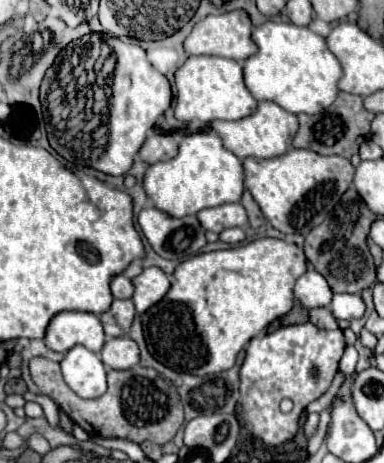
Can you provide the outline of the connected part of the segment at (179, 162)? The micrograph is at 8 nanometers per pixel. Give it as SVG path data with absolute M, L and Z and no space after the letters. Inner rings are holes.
M200 131L182 139L174 159L150 165L144 173L142 187L154 207L174 217L186 217L206 207L238 203L244 191L244 169L242 161L222 145L222 139L214 131Z

